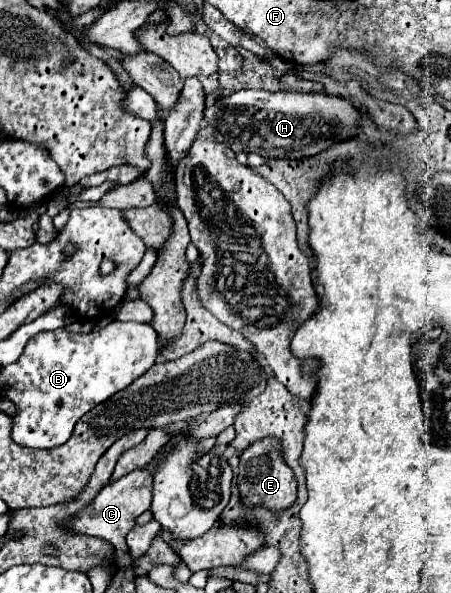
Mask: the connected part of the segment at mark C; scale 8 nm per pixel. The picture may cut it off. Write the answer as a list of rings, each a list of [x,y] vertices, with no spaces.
[[[144,465],[142,469],[134,469],[134,473],[128,473],[126,477],[120,477],[118,481],[108,483],[98,493],[98,497],[84,511],[80,511],[78,517],[74,517],[70,521],[70,527],[76,533],[94,535],[94,537],[102,537],[102,539],[110,541],[116,547],[118,567],[120,567],[122,573],[126,573],[132,567],[132,563],[130,563],[132,557],[128,555],[126,535],[134,527],[136,517],[142,515],[148,509],[150,509],[150,465]]]

